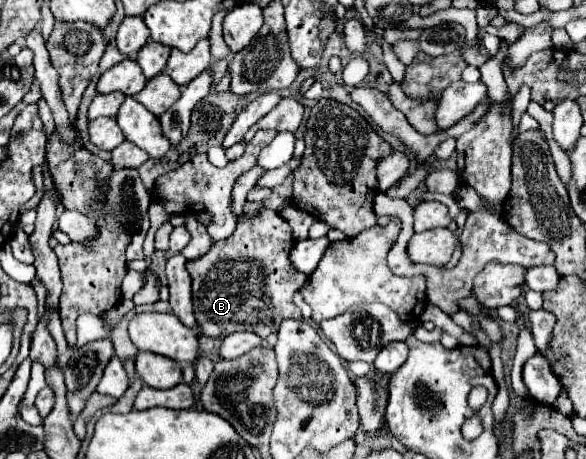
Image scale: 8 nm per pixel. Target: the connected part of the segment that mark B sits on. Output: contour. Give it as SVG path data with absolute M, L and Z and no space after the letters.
M262 208L258 216L240 216L234 234L186 264L192 278L194 312L198 328L206 338L226 338L232 332L254 332L266 338L278 332L282 320L300 320L300 308L292 302L294 292L308 280L306 274L298 272L290 264L290 250L294 238L288 222L274 210Z

